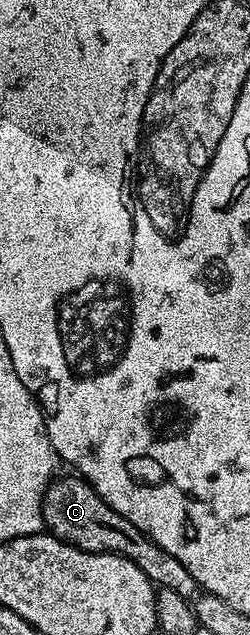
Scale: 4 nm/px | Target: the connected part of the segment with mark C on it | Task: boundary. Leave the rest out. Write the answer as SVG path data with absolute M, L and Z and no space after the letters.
M58 476L49 484L43 495L41 514L45 520L45 529L52 536L88 553L114 553L125 557L131 563L135 563L154 586L170 589L190 599L198 596L197 581L191 575L191 571L187 571L187 567L183 567L183 563L175 559L175 555L167 555L167 551L163 551L159 543L141 533L139 527L123 519L119 511L103 503L101 496L86 483L84 477L69 476L73 477Z

